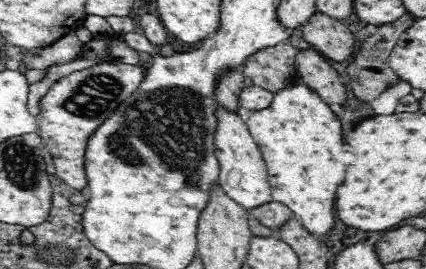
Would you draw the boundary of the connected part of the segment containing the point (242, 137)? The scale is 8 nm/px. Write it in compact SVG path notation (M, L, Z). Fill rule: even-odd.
M220 104L215 108L215 115L217 127L214 131L214 146L215 155L219 162L218 183L231 199L234 199L236 203L248 211L255 206L272 201L266 162L258 144L252 138L247 124L242 121L238 111L230 111Z

